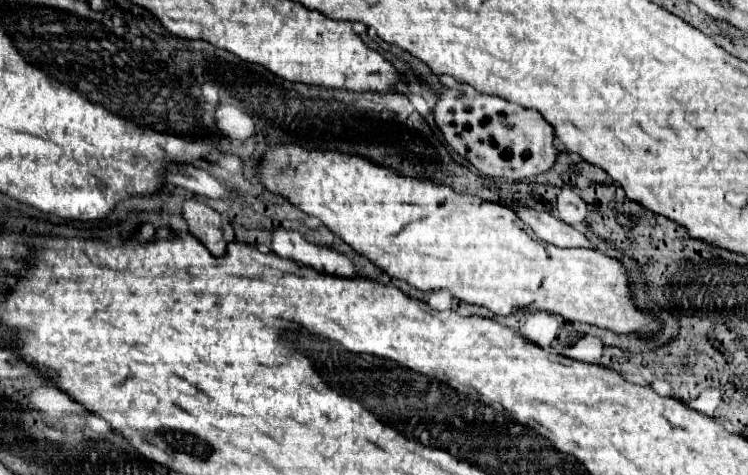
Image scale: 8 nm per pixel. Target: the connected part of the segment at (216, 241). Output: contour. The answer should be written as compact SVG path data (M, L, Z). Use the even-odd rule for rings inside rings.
M186 199L182 205L182 215L188 223L190 233L208 247L216 257L224 255L226 245L234 241L234 229L226 217L208 207L200 199Z

